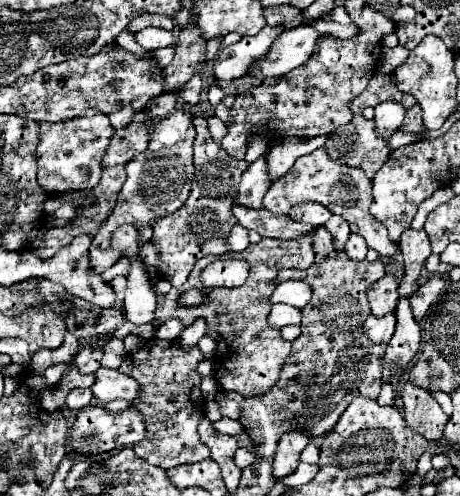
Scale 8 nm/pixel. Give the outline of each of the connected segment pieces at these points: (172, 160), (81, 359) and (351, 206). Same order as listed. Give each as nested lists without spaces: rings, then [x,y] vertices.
[[[174,111],[162,121],[156,121],[150,133],[150,145],[148,149],[132,159],[126,167],[128,179],[122,185],[122,191],[118,195],[116,207],[112,215],[102,223],[100,231],[94,235],[94,241],[90,245],[90,267],[100,275],[108,267],[112,267],[120,255],[112,251],[112,231],[120,227],[120,223],[132,223],[134,227],[146,227],[154,225],[154,221],[162,219],[164,215],[170,215],[178,211],[192,187],[194,179],[194,163],[192,163],[192,143],[194,143],[194,125],[192,125],[192,115],[186,111]]]
[[[84,347],[76,359],[74,359],[74,365],[80,367],[82,371],[88,371],[88,373],[94,373],[98,367],[100,367],[100,357],[102,357],[102,349],[92,349],[92,347]]]
[[[316,149],[314,153],[300,157],[292,165],[288,175],[284,175],[276,183],[272,183],[272,187],[268,189],[268,193],[264,197],[264,207],[270,213],[286,215],[290,211],[290,207],[294,207],[294,205],[300,205],[306,201],[316,201],[316,203],[324,205],[330,213],[344,217],[350,223],[352,233],[362,235],[370,249],[382,253],[382,257],[392,257],[396,253],[398,245],[390,241],[386,227],[380,225],[370,215],[370,211],[368,211],[370,209],[370,189],[372,189],[372,183],[364,175],[364,171],[360,171],[356,167],[344,167],[336,161],[332,163],[332,159],[326,155],[324,149]]]

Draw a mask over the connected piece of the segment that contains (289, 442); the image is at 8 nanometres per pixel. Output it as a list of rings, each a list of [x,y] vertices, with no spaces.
[[[290,431],[286,433],[280,443],[274,457],[274,477],[282,479],[284,475],[292,475],[300,463],[302,449],[310,443],[310,437],[304,431]]]

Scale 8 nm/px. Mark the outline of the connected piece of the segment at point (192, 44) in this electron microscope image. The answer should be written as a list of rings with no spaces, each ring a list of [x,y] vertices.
[[[186,27],[180,31],[172,63],[164,69],[166,85],[164,91],[176,91],[182,83],[190,81],[196,73],[202,73],[206,65],[206,39],[196,31],[196,27]]]

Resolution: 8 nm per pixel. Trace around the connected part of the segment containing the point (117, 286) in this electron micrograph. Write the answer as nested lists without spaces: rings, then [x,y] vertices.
[[[116,277],[110,285],[116,291],[116,305],[114,305],[114,309],[122,311],[122,307],[124,307],[124,291],[126,291],[126,279],[124,277]]]

